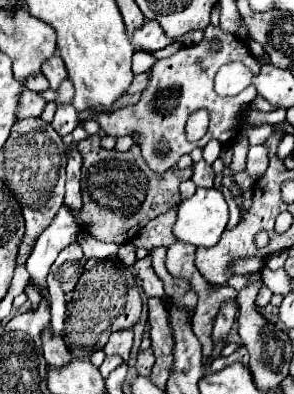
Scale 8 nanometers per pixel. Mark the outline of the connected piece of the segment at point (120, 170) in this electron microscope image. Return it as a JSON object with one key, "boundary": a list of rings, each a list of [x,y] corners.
{"boundary":[[[99,135],[77,143],[77,151],[83,157],[83,175],[81,175],[81,195],[83,209],[75,213],[81,229],[91,233],[95,239],[105,243],[123,245],[139,235],[147,221],[155,219],[161,213],[177,207],[181,203],[179,183],[191,179],[193,165],[187,169],[173,167],[165,173],[155,173],[147,167],[141,157],[139,145],[133,145],[129,151],[107,151],[99,145]]]}

